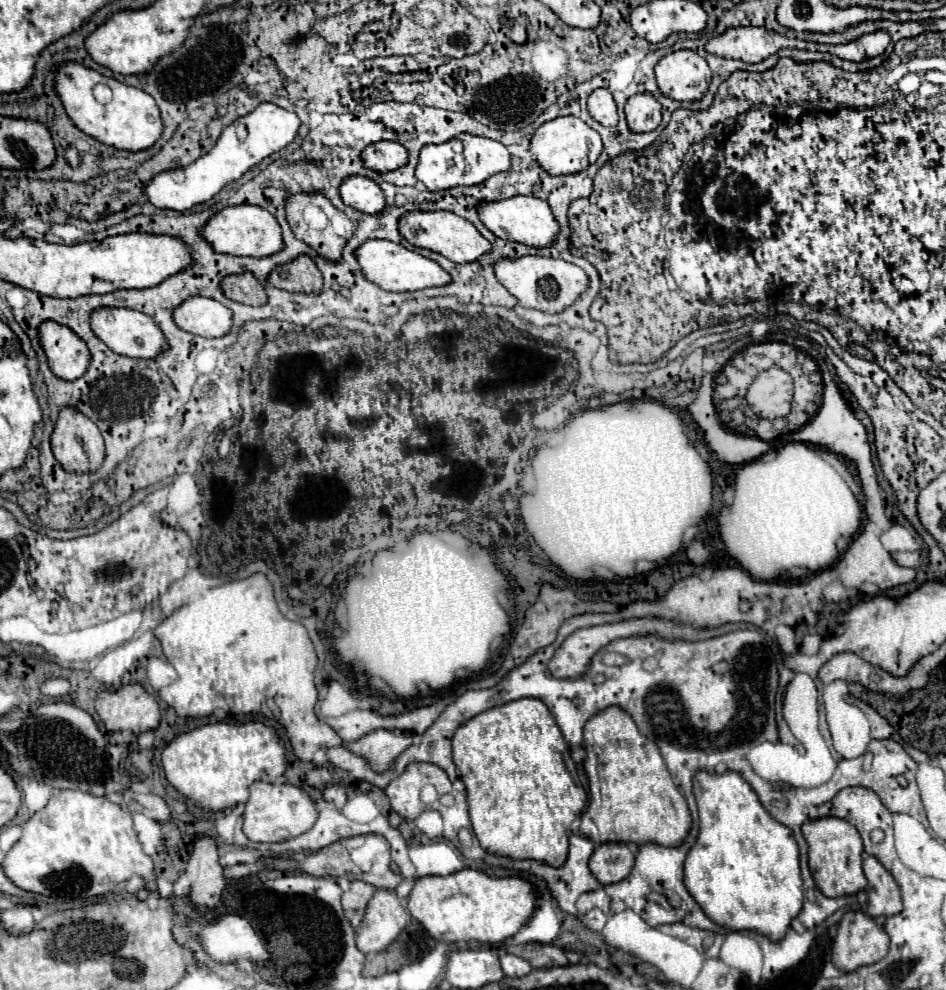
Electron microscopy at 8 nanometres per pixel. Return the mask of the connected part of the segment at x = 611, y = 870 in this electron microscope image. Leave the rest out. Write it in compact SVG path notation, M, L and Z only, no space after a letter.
M606 842L594 848L594 854L588 862L590 872L602 884L620 882L634 866L634 852L624 842Z

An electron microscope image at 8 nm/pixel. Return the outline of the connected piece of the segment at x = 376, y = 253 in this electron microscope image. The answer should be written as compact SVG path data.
M366 240L362 246L354 252L360 270L366 280L374 282L386 292L408 292L408 290L422 290L430 286L442 286L450 282L450 276L432 260L406 250L400 244L388 242L388 240Z

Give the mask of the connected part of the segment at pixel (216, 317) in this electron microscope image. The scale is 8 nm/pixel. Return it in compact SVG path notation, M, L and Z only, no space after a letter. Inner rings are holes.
M192 296L172 310L174 324L190 334L216 338L228 334L232 326L232 312L220 302L204 296Z

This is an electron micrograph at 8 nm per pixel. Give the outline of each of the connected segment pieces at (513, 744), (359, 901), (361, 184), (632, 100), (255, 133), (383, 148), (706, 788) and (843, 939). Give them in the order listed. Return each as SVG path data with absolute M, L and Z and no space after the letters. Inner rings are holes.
M520 698L484 710L454 732L452 748L454 764L466 784L470 822L482 848L492 854L562 866L568 856L568 828L582 814L586 792L580 786L570 748L546 704L538 698Z
M352 880L350 882L350 890L346 890L342 894L342 908L346 918L350 920L350 924L356 928L362 918L364 918L364 908L368 904L368 900L372 898L372 894L376 892L376 888L372 884L366 884L362 880Z
M348 176L348 180L342 180L340 196L346 206L366 214L380 214L384 210L384 194L380 186L366 176Z
M646 92L630 96L624 112L626 112L626 120L630 124L630 130L634 130L634 132L650 132L662 120L660 102L652 94L646 94Z
M262 102L254 112L248 112L246 116L240 116L230 126L226 126L214 148L204 156L200 156L196 162L192 162L186 168L166 170L156 174L144 188L144 194L148 202L152 202L156 208L184 212L194 204L210 200L214 194L220 192L220 188L238 180L246 170L256 166L260 160L288 146L296 138L298 128L300 128L300 120L294 112L288 112L272 102ZM240 128L246 130L244 138L238 138Z
M376 142L364 148L362 160L376 172L390 172L408 162L408 150L398 142Z
M698 770L692 778L694 796L700 812L700 834L684 860L684 884L692 898L700 904L710 920L730 930L754 930L772 940L784 938L790 920L798 916L804 900L800 854L792 830L768 816L760 804L754 788L740 772L728 770L724 774Z
M846 912L832 944L832 962L838 970L850 972L884 958L888 946L888 934L874 918L862 912Z

